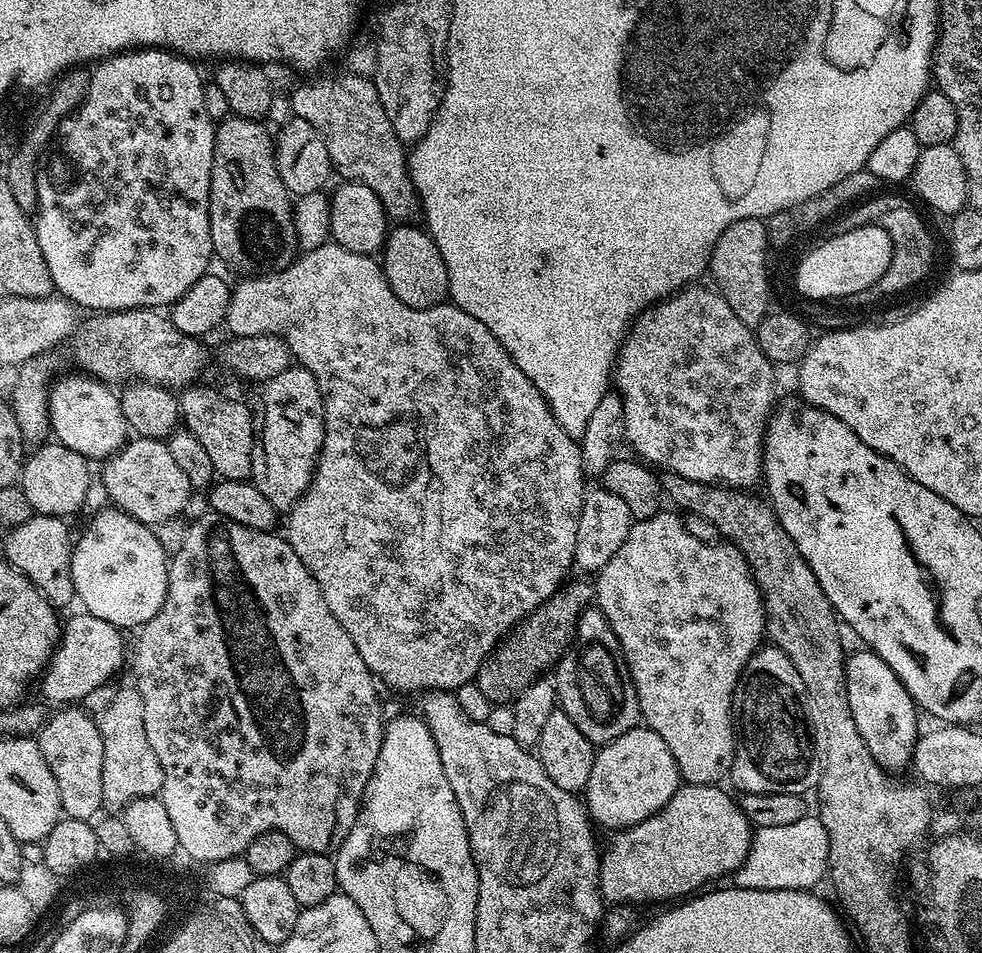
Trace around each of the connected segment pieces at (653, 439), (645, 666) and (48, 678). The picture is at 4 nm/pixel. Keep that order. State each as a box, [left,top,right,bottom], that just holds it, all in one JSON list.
[[614,286,778,490],[594,510,766,784],[39,612,126,706]]

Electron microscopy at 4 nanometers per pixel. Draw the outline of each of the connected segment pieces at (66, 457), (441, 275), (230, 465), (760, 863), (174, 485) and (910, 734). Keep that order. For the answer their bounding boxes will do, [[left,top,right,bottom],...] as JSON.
[[19,442,92,516],[382,222,449,310],[179,386,254,480],[734,814,829,891],[103,436,194,526],[844,650,918,773]]

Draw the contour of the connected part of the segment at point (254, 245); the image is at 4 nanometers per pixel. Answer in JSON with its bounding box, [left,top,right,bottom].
[208,115,298,274]

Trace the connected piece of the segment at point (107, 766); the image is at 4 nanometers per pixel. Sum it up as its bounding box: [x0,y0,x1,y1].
[98,686,164,810]

